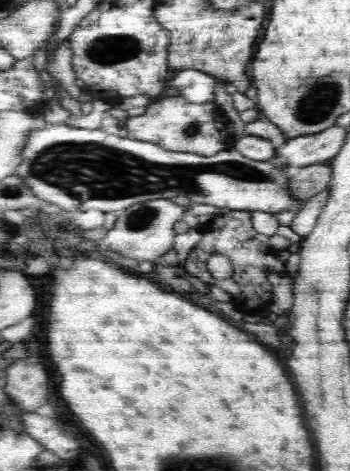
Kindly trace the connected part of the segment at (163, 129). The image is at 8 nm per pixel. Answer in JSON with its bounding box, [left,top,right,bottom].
[124,95,233,157]

